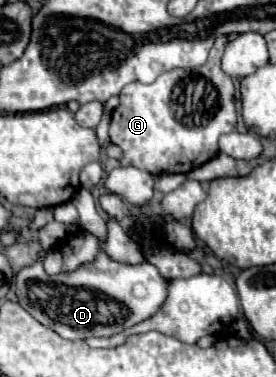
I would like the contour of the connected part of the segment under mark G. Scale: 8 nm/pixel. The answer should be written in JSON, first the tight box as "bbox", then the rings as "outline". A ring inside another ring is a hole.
{"bbox":[110,36,236,174],"outline":[[[218,36],[210,56],[204,66],[194,70],[174,70],[160,74],[152,84],[132,82],[126,84],[120,92],[120,104],[112,112],[110,122],[110,140],[124,150],[124,158],[120,160],[124,166],[144,168],[152,174],[188,174],[190,170],[202,166],[210,158],[218,154],[218,138],[224,132],[234,132],[236,128],[236,106],[234,106],[234,84],[228,74],[220,68],[220,58],[224,54],[224,46],[228,36]]]}

